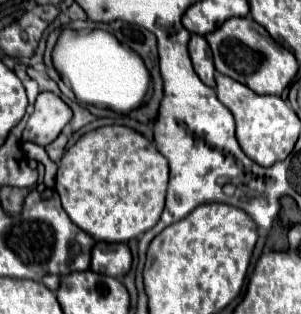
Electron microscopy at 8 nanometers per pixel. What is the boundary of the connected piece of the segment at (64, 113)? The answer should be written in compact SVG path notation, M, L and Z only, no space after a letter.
M39 92L35 112L29 116L23 140L39 146L49 146L73 118L71 108L53 92Z

